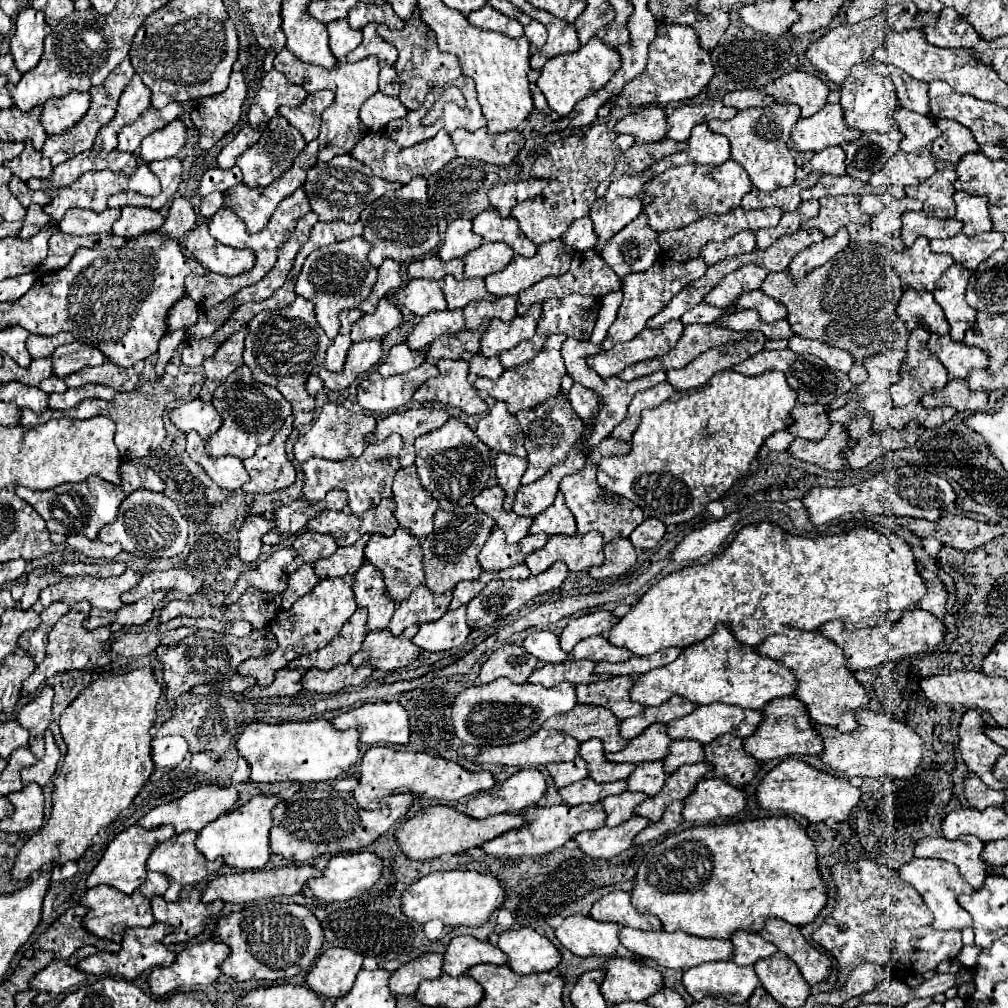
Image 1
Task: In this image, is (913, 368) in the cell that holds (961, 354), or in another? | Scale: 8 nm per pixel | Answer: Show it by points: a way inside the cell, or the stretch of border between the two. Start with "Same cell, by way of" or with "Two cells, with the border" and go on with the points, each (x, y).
Two cells, with the border (931, 332), (932, 336), (928, 340), (927, 348), (944, 364), (949, 379)

